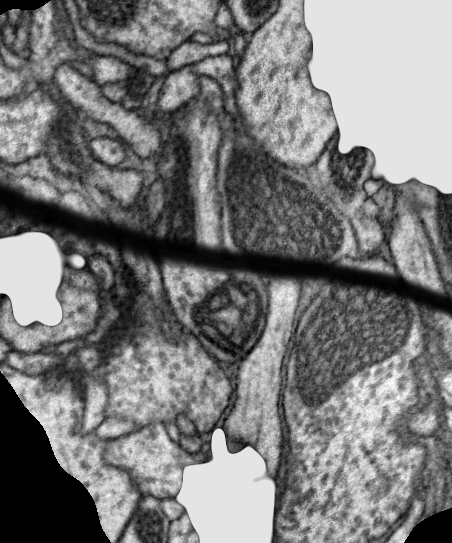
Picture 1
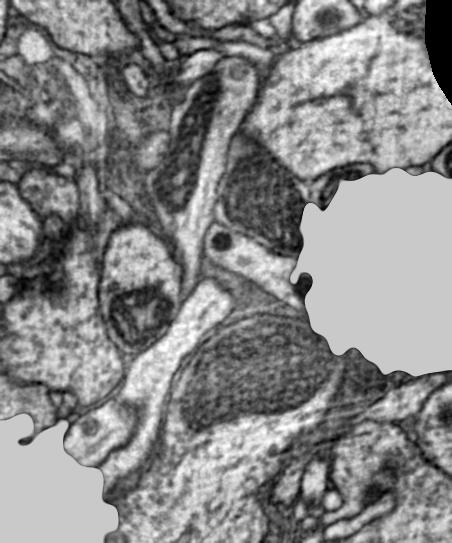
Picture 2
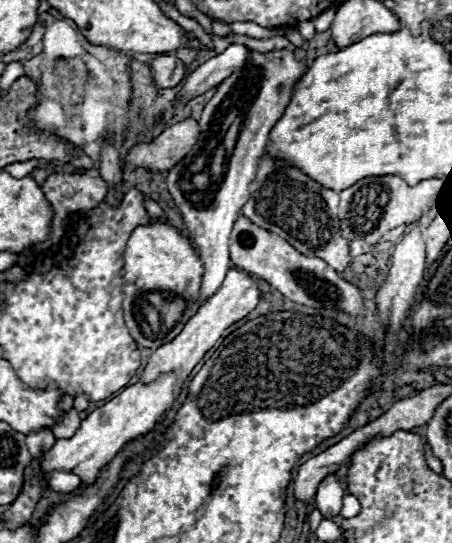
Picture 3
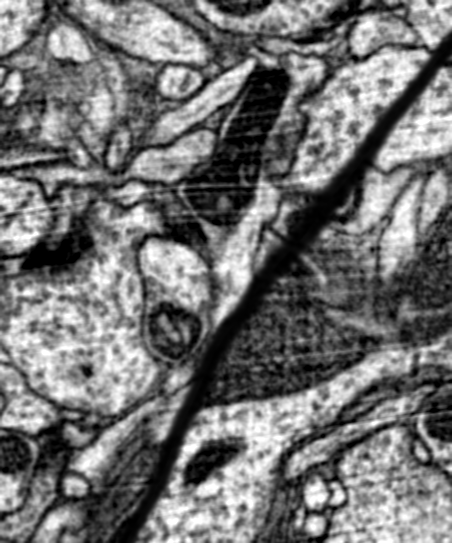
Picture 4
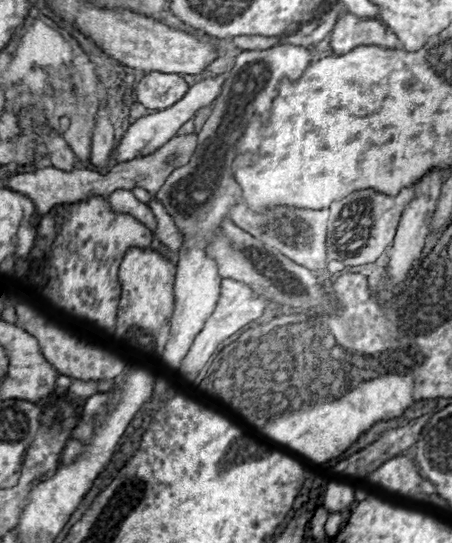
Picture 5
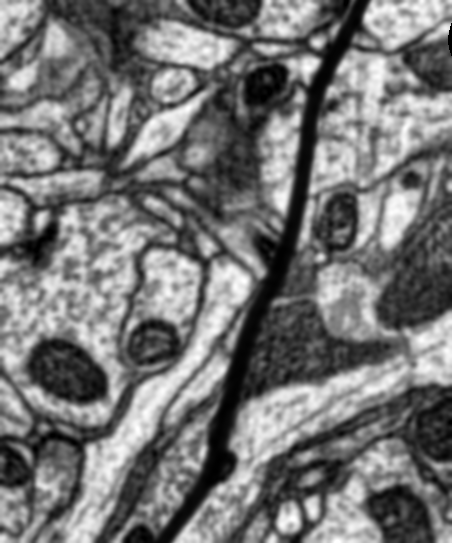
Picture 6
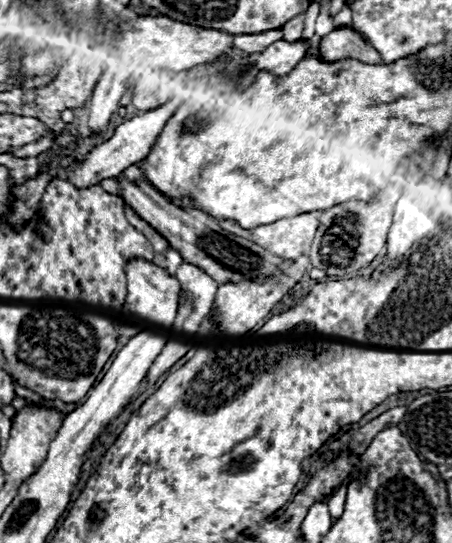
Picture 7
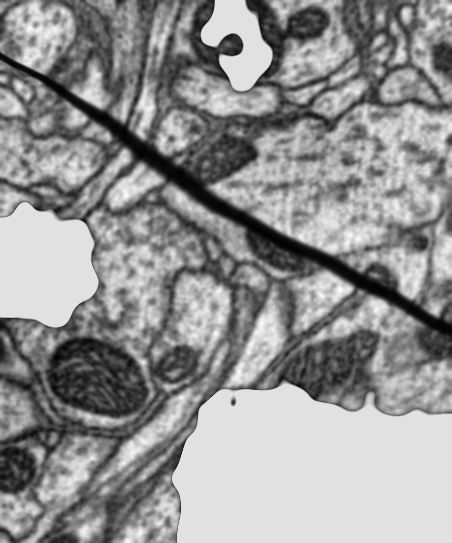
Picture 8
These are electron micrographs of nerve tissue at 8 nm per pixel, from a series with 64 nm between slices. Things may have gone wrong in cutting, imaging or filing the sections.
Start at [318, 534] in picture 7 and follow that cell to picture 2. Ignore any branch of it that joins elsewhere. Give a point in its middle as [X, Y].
[314, 484]

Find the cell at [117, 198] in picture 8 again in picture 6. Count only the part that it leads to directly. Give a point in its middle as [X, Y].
[160, 132]

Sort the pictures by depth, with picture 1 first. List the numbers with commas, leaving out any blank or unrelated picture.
1, 2, 3, 4, 5, 6, 7, 8

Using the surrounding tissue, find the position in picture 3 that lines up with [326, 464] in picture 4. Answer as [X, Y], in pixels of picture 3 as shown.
[341, 474]

